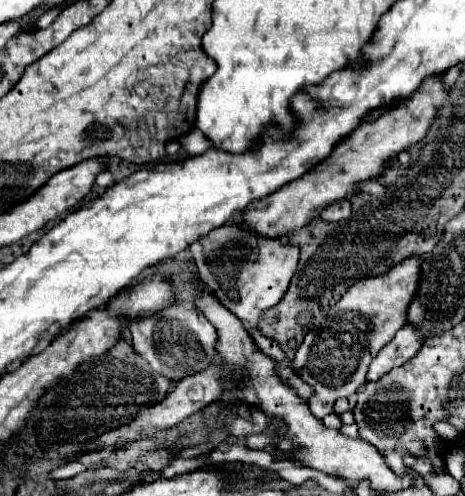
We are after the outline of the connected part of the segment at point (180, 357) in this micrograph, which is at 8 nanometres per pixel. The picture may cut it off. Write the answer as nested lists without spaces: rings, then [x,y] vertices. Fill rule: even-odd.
[[[176,301],[176,305],[170,305],[168,309],[162,309],[152,317],[130,319],[130,333],[136,353],[140,353],[154,371],[172,381],[180,381],[182,377],[188,377],[192,373],[200,373],[210,365],[212,357],[216,357],[216,329],[196,309],[194,303]]]

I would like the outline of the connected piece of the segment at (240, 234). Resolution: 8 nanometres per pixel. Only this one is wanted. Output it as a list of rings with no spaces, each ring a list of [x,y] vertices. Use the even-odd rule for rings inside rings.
[[[242,219],[232,221],[234,223],[222,225],[208,233],[208,237],[190,245],[190,253],[198,267],[198,275],[214,291],[214,295],[226,309],[230,309],[242,323],[248,323],[252,327],[250,335],[254,337],[258,349],[268,357],[276,359],[278,363],[288,365],[284,351],[272,339],[264,337],[256,325],[262,311],[274,307],[284,297],[290,279],[296,271],[300,249],[296,245],[282,243],[280,237],[270,239],[258,235],[256,231],[244,229],[240,223]]]

